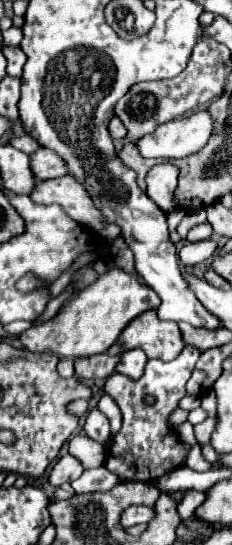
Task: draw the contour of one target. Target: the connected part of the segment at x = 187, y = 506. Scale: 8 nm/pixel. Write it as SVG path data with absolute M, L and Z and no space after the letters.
M190 491L190 493L182 499L182 503L178 503L178 513L180 513L180 517L182 517L182 519L192 517L192 515L194 515L194 511L196 511L196 507L204 501L204 495L206 495L206 493Z

